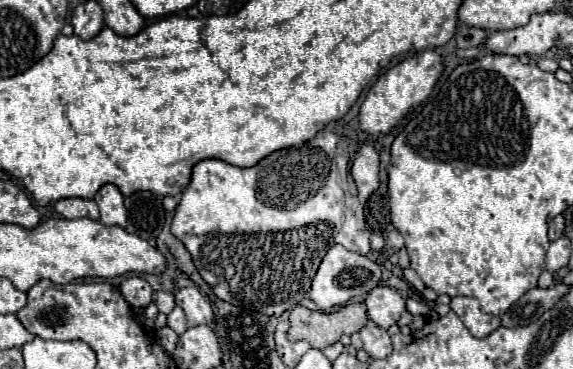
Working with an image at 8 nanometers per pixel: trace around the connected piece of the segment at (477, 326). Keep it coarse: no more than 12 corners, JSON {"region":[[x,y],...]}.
{"region":[[456,296],[450,308],[476,338],[500,326],[476,298]]}

